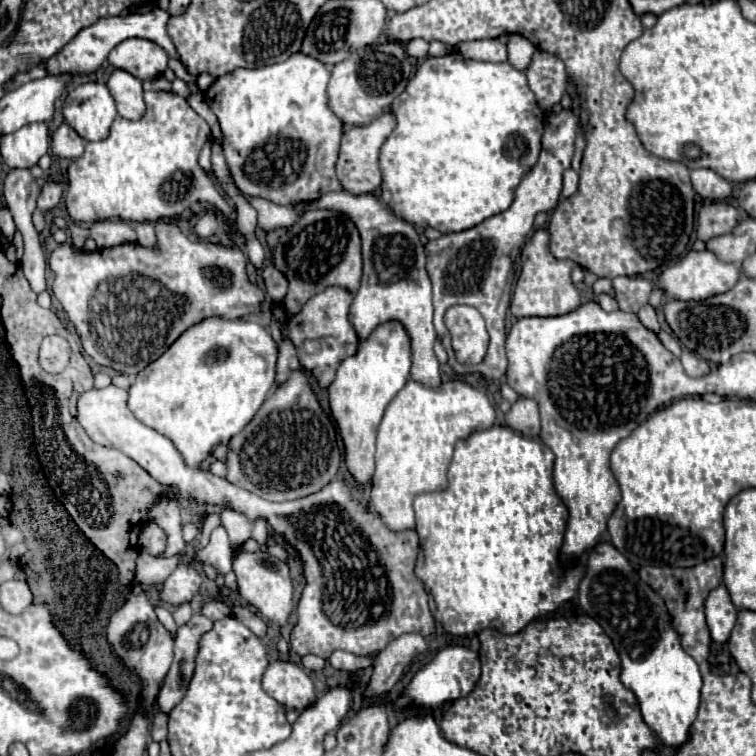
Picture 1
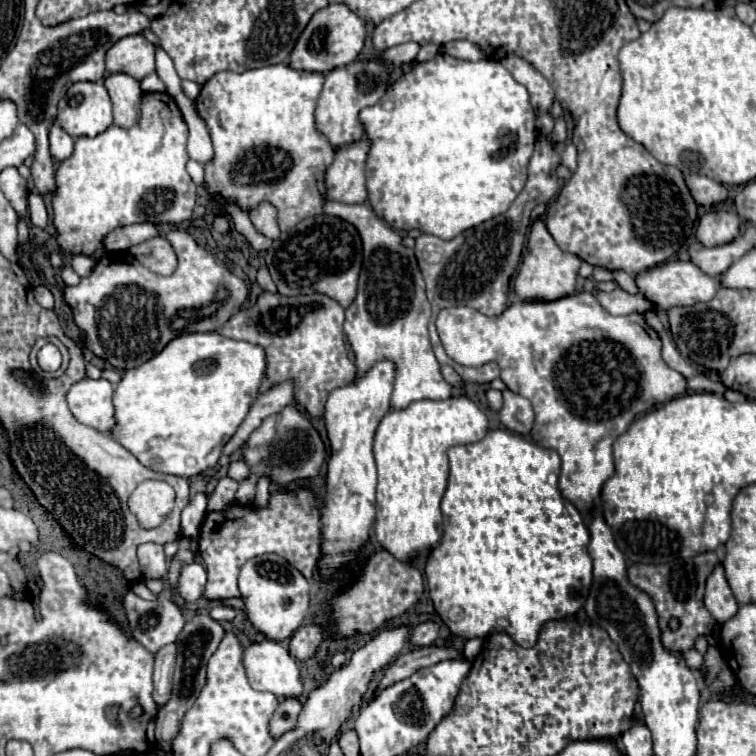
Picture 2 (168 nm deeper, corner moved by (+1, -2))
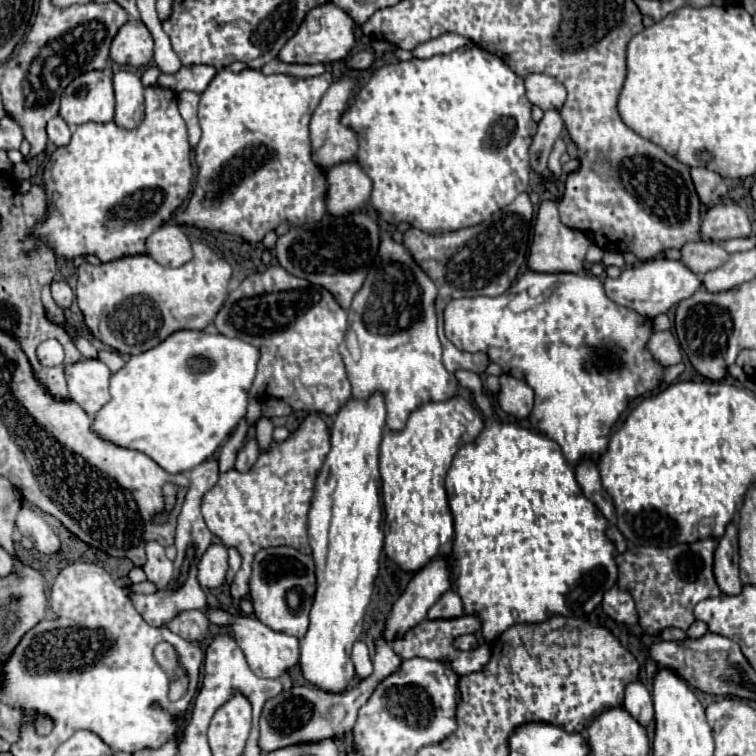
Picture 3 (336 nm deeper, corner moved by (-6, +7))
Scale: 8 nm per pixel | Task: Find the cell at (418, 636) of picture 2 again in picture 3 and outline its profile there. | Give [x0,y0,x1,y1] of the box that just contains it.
[427,590,463,620]

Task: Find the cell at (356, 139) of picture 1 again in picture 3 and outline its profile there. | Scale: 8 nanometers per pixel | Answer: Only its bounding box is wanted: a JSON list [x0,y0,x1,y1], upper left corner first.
[327,160,371,216]

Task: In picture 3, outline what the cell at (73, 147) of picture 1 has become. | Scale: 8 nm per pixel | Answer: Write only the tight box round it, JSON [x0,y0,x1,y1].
[47,116,71,146]

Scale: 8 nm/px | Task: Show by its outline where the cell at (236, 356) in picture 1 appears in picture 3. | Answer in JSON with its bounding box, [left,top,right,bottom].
[93,330,259,472]

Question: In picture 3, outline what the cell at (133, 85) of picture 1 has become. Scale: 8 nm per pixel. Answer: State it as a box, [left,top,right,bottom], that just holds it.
[113,70,145,128]

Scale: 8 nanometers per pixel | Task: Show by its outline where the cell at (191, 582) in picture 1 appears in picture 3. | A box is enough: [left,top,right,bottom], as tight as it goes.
[199,544,227,588]

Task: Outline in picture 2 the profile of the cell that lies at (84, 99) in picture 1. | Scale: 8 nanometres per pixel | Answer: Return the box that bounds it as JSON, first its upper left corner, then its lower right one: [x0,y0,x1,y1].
[58,81,112,137]

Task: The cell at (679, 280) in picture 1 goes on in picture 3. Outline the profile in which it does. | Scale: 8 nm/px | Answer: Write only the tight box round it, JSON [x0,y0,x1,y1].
[603,256,703,318]

